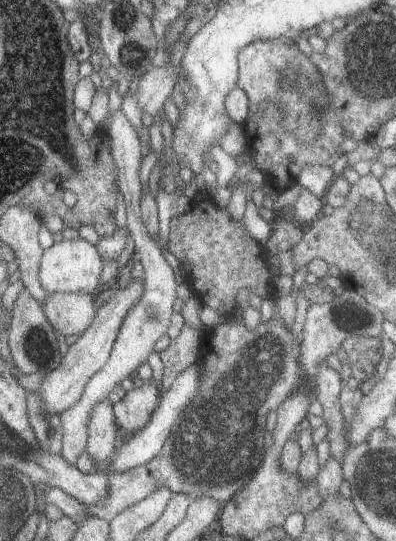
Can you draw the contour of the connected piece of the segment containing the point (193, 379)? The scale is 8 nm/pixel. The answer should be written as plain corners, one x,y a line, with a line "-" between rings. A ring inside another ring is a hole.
193,364
181,371
166,390
160,389
157,405
150,413
151,417
147,425
144,425
134,434
125,437
123,445
114,449
108,467
103,473
120,472
129,468
134,468
135,466
149,461
152,457
155,457
157,452
161,449
163,442
167,439
169,432
174,427
180,414
182,414
184,409
189,405
189,401
193,399
193,395
197,395
199,381
200,369
197,364

